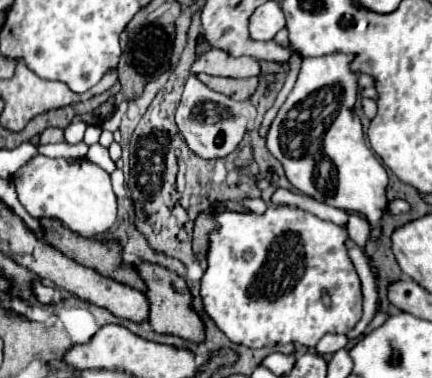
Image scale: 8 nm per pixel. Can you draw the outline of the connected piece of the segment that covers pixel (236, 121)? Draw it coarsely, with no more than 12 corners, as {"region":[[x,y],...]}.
{"region":[[192,74],[174,120],[196,156],[238,148],[252,122],[236,102]]}

